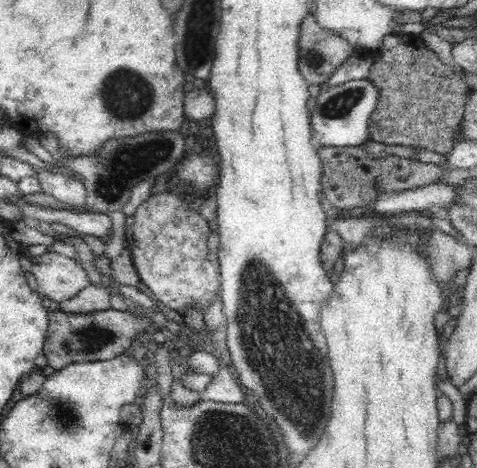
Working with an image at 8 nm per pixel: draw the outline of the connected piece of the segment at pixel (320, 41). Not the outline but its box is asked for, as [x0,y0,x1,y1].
[298,16,354,86]

